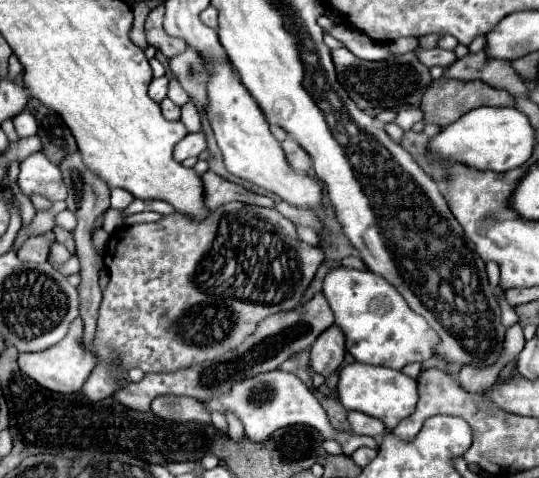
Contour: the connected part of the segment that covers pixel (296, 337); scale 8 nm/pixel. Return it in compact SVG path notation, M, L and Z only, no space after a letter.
M316 294L310 302L306 302L304 306L300 306L296 310L280 312L280 314L272 314L270 318L264 318L258 324L258 330L250 338L246 338L246 342L242 342L242 346L228 350L226 354L222 354L222 358L218 358L214 362L200 362L186 370L164 372L164 374L146 374L140 382L130 382L128 390L120 388L118 392L114 392L114 398L116 398L116 402L122 402L122 406L126 406L130 410L138 410L138 412L148 412L150 402L158 394L184 394L184 396L192 396L196 400L212 398L216 394L228 392L234 382L256 376L260 372L276 370L284 360L292 358L298 352L304 352L308 346L312 346L312 342L332 324L334 324L334 314L332 314L326 298L322 294Z

